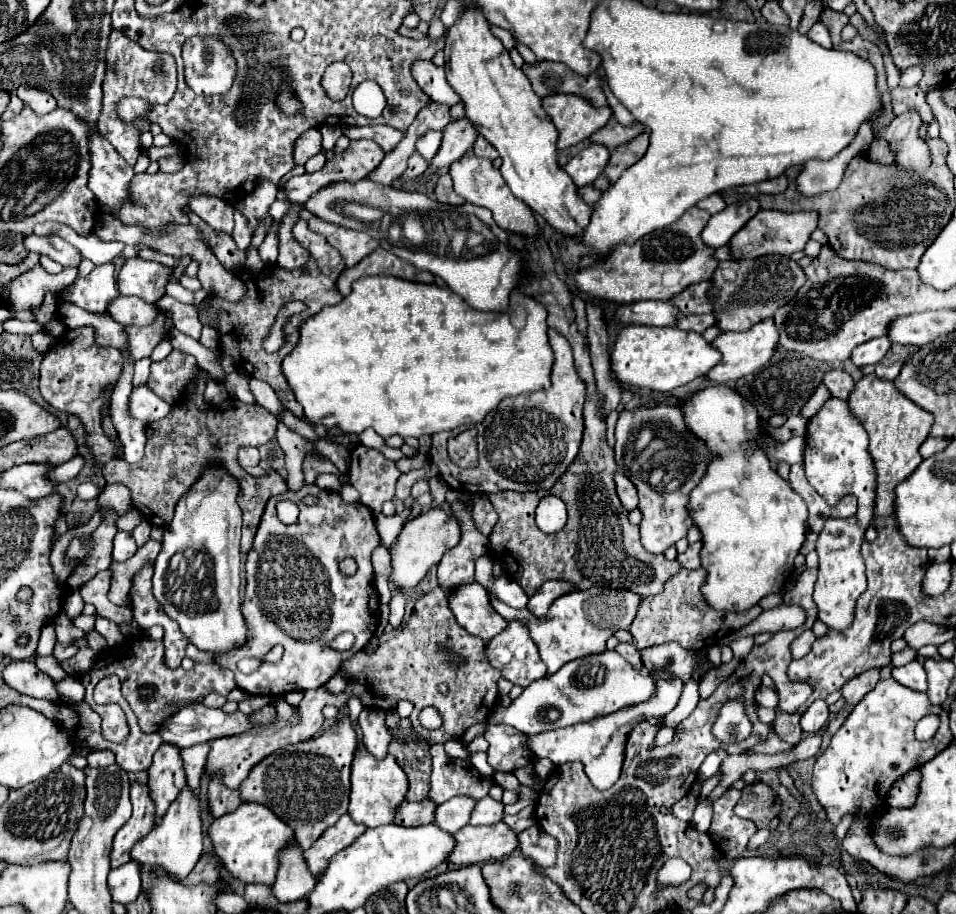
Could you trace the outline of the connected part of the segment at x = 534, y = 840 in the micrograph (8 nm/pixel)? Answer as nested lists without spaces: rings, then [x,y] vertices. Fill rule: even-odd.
[[[536,824],[518,834],[518,850],[524,856],[532,858],[536,864],[542,866],[554,864],[554,852],[556,852],[554,838],[546,836],[546,832],[542,832],[542,828],[538,828]]]

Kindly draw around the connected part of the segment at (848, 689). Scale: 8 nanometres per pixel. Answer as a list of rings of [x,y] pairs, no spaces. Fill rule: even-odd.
[[[870,668],[870,670],[862,672],[860,676],[856,676],[854,680],[850,680],[850,682],[842,688],[844,706],[842,706],[842,710],[836,714],[836,718],[830,722],[828,734],[834,734],[834,732],[842,726],[842,722],[848,718],[848,714],[852,712],[852,708],[876,686],[878,680],[880,680],[880,668]]]

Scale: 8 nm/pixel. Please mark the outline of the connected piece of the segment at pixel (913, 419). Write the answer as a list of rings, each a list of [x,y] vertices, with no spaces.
[[[864,376],[856,382],[848,406],[852,414],[860,420],[870,436],[870,456],[876,468],[876,516],[894,516],[894,488],[906,480],[922,462],[918,454],[920,444],[928,438],[930,424],[934,418],[930,412],[922,412],[916,404],[910,404],[888,380],[878,380],[878,376]]]

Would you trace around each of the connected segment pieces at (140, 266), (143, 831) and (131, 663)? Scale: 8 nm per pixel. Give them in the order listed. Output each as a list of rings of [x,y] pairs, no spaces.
[[[134,256],[124,262],[118,274],[118,292],[122,296],[138,296],[154,304],[158,298],[164,296],[168,278],[170,270],[166,266]]]
[[[134,782],[130,790],[130,802],[134,808],[132,818],[114,836],[114,848],[110,854],[112,868],[118,868],[120,864],[130,862],[132,846],[154,828],[154,822],[152,822],[154,820],[154,802],[150,800],[148,786]]]
[[[146,636],[130,638],[118,648],[102,650],[96,656],[94,666],[88,672],[78,674],[82,686],[86,688],[84,700],[90,706],[94,706],[92,704],[92,690],[94,690],[96,682],[102,680],[108,674],[116,674],[120,678],[120,682],[122,682],[122,694],[128,700],[132,712],[136,714],[142,732],[152,734],[152,732],[158,732],[160,724],[166,722],[170,716],[174,716],[186,704],[200,702],[200,698],[208,696],[210,692],[216,692],[220,696],[228,696],[228,692],[234,688],[234,672],[220,670],[214,662],[212,664],[194,666],[194,670],[186,672],[182,668],[176,668],[176,670],[166,668],[162,664],[162,660],[164,660],[164,644],[162,644],[162,640],[150,640]]]

